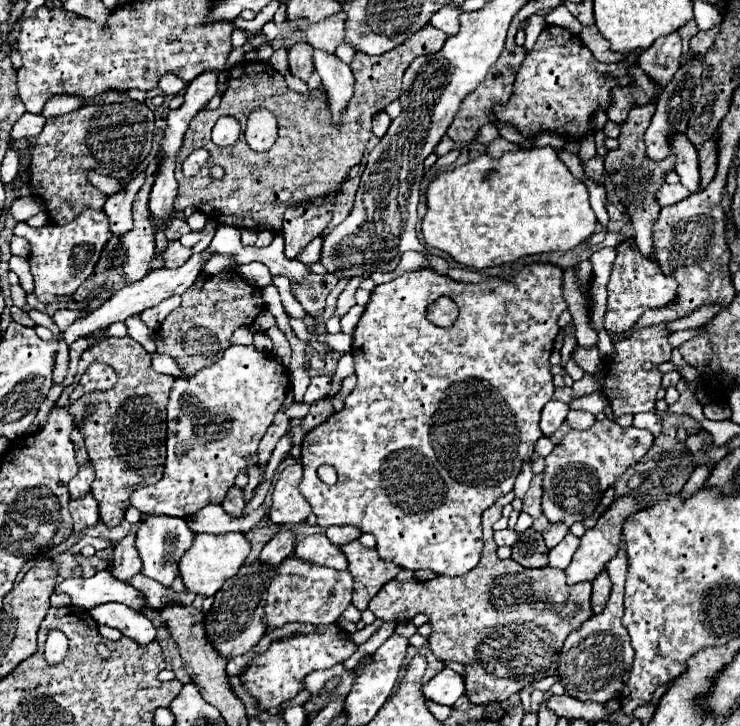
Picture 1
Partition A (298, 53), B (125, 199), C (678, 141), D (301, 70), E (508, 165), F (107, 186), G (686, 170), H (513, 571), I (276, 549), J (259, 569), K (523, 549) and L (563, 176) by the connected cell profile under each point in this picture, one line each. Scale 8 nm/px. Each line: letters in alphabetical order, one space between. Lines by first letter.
A D
B
C G
E L
F
H
I
J
K

